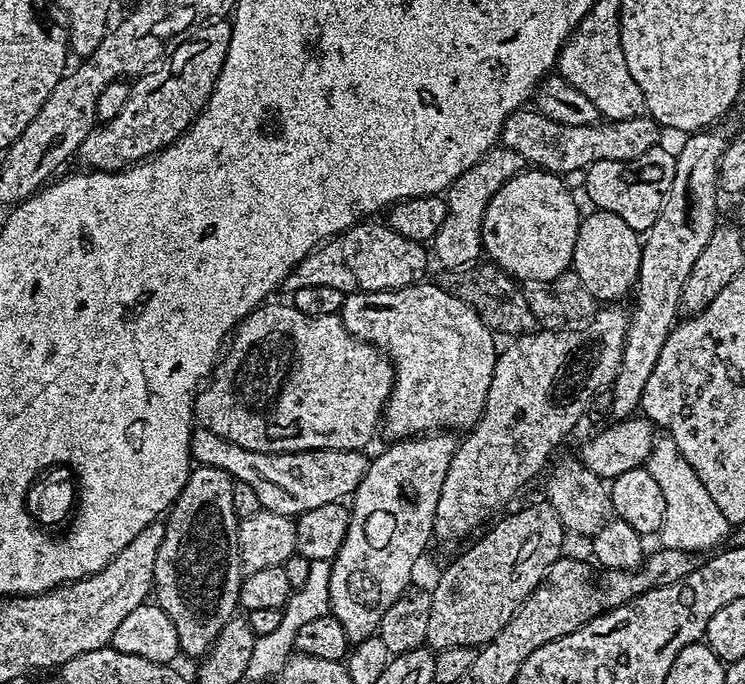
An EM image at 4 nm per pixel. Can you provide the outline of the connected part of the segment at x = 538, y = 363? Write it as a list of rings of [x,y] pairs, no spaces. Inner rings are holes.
[[[604,306],[597,311],[595,317],[583,326],[573,326],[571,328],[562,328],[559,330],[533,330],[527,334],[521,334],[511,341],[508,349],[501,351],[496,357],[494,374],[490,378],[490,394],[486,394],[486,406],[484,413],[480,416],[480,421],[467,433],[465,440],[461,439],[456,446],[456,452],[452,455],[450,470],[446,470],[446,482],[442,482],[442,494],[438,494],[438,510],[434,510],[434,526],[432,531],[435,539],[440,540],[460,540],[463,536],[471,537],[480,520],[487,518],[491,512],[499,513],[503,504],[508,504],[516,496],[516,491],[523,484],[528,484],[540,471],[545,471],[544,463],[551,456],[552,451],[571,434],[576,428],[576,423],[588,416],[592,407],[592,399],[596,392],[604,389],[611,389],[614,378],[618,374],[618,366],[622,362],[622,350],[626,342],[626,334],[630,323],[629,309],[620,308],[624,306]]]

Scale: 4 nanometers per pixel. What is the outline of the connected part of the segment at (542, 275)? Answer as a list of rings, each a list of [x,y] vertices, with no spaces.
[[[521,170],[505,182],[502,190],[498,190],[494,198],[490,198],[490,206],[486,206],[486,214],[482,218],[483,255],[517,282],[544,284],[572,267],[574,242],[578,238],[582,211],[576,205],[571,190],[560,180],[563,179],[554,172]]]

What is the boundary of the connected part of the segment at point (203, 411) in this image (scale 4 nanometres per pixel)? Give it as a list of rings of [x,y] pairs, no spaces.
[[[272,303],[261,304],[236,325],[230,337],[230,347],[227,349],[222,363],[215,369],[214,375],[207,381],[206,387],[196,394],[194,416],[199,427],[209,428],[214,434],[226,438],[231,444],[246,446],[246,450],[258,450],[259,452],[305,452],[306,450],[326,450],[327,448],[355,452],[367,449],[367,444],[375,438],[376,432],[378,436],[384,408],[392,393],[394,370],[387,356],[378,351],[373,344],[368,344],[366,341],[358,339],[357,336],[352,336],[350,330],[346,330],[346,326],[340,321],[339,315],[314,318],[302,314],[297,308],[292,307],[291,303]]]

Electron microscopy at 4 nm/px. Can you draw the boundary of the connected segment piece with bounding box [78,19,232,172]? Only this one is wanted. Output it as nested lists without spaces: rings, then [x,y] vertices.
[[[225,19],[181,39],[163,63],[132,84],[130,98],[126,98],[126,106],[122,106],[118,118],[97,123],[86,134],[86,142],[82,142],[78,153],[78,160],[84,163],[81,165],[93,172],[121,172],[168,148],[208,107],[218,74],[226,62],[226,50],[230,50],[231,37],[232,25]]]

